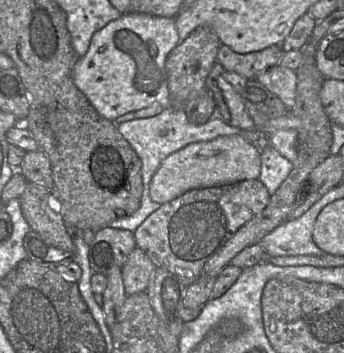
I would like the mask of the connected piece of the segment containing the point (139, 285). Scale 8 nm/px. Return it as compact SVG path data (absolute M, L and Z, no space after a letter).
M139 247L128 256L121 268L124 288L127 295L144 292L156 266Z

